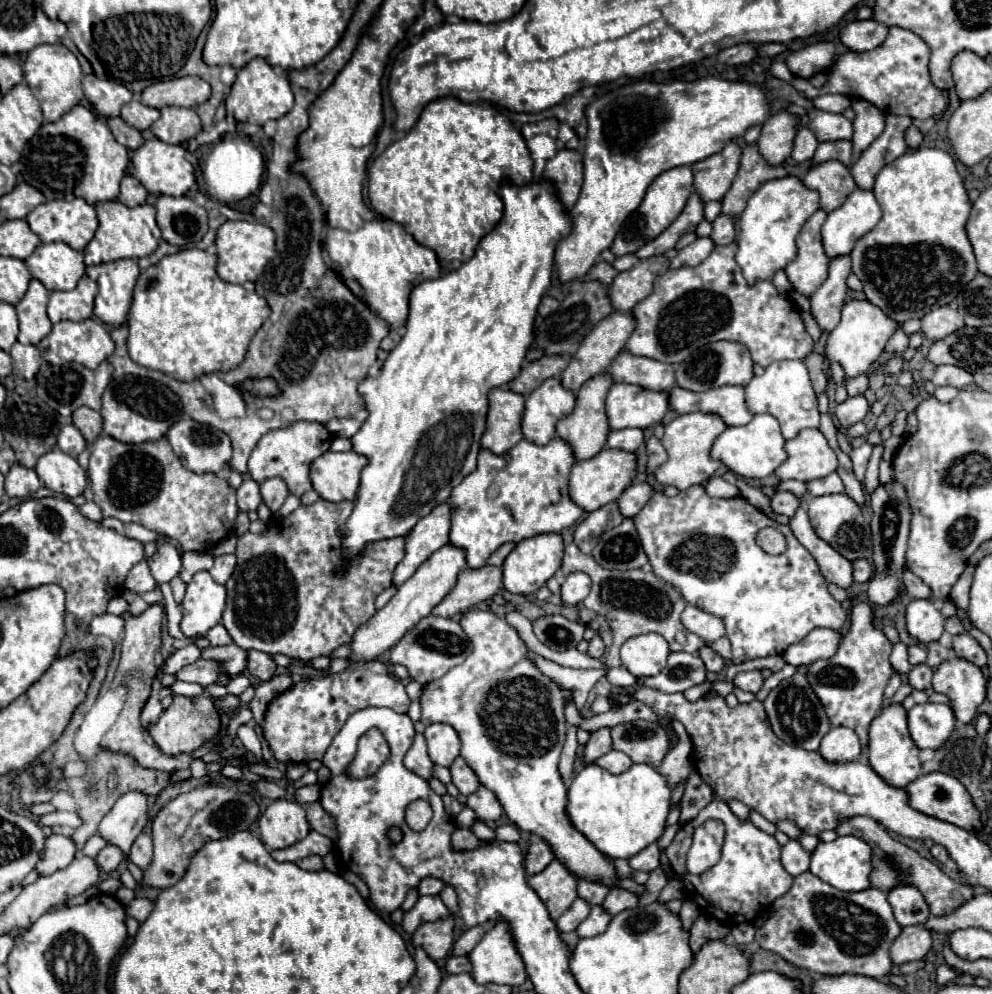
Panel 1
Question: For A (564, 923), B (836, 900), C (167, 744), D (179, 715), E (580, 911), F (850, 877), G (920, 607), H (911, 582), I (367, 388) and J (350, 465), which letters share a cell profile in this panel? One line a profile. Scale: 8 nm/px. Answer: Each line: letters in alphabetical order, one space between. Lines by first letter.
A E
B
C D
F
G
H
I
J

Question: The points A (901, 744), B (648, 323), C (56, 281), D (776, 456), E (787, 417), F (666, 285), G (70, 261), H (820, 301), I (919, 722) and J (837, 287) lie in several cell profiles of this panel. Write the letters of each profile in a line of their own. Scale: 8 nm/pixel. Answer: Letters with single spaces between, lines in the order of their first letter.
A
B F
C G
D
E
H J
I

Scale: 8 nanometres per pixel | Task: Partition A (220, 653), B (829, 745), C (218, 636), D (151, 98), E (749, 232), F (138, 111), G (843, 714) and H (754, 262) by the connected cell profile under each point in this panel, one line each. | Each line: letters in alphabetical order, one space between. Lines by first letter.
A
B
C
D
E H
F
G

